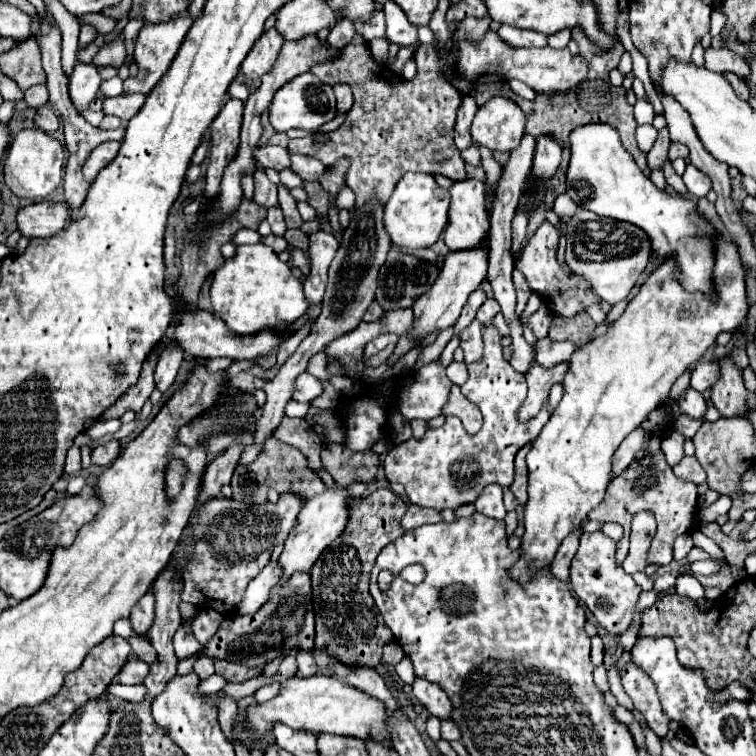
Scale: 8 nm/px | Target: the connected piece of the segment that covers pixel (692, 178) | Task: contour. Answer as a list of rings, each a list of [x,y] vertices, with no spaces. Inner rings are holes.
[[[692,164],[686,166],[686,172],[684,172],[682,178],[684,178],[686,188],[688,188],[694,196],[698,196],[698,198],[706,196],[706,194],[710,192],[710,188],[712,188],[710,178],[708,178],[702,170],[698,170],[696,166],[692,166]]]

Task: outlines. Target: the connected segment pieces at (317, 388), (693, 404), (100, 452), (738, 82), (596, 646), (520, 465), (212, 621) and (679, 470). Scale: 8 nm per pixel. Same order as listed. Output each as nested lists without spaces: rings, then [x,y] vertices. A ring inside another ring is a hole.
[[[304,372],[304,374],[300,374],[294,380],[294,394],[292,394],[294,400],[298,400],[298,402],[310,402],[312,398],[316,398],[320,394],[322,394],[322,386],[320,386],[320,382],[312,374]]]
[[[692,386],[686,388],[684,396],[678,400],[678,406],[680,406],[680,410],[684,414],[688,414],[692,418],[702,418],[704,412],[706,412],[706,400],[704,400],[704,396],[698,390],[694,390]]]
[[[108,440],[92,450],[92,464],[96,466],[108,466],[116,456],[120,454],[120,442]]]
[[[724,74],[724,78],[726,78],[726,80],[732,84],[732,88],[734,88],[736,96],[740,96],[742,100],[748,100],[748,98],[750,98],[748,86],[746,86],[746,82],[744,82],[742,78],[738,78],[736,74]]]
[[[594,636],[594,638],[592,638],[592,652],[590,652],[592,664],[594,664],[594,666],[600,666],[600,664],[602,664],[602,656],[604,656],[602,640],[600,640],[600,636]]]
[[[528,442],[526,446],[522,446],[518,450],[518,454],[516,454],[516,478],[514,478],[512,486],[510,486],[512,494],[516,496],[516,500],[520,504],[526,504],[526,498],[528,498],[528,494],[526,494],[526,488],[528,488],[528,470],[526,470],[526,460],[524,458],[526,458],[530,448],[532,448],[532,444]]]
[[[202,610],[198,614],[198,618],[194,618],[194,622],[192,622],[192,632],[194,632],[196,640],[200,644],[206,644],[214,636],[214,632],[218,630],[218,626],[224,618],[226,618],[226,614],[220,614],[220,612],[216,614],[214,610]]]
[[[684,456],[676,466],[674,466],[674,474],[682,480],[690,480],[696,486],[700,486],[702,482],[706,482],[706,472],[700,466],[700,462],[696,460],[696,456]]]

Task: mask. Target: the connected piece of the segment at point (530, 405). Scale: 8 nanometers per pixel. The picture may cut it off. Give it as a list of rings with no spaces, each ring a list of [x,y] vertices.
[[[532,362],[532,366],[526,372],[526,380],[528,380],[528,396],[522,402],[520,410],[518,410],[518,420],[520,422],[528,422],[530,418],[534,418],[542,406],[542,402],[548,398],[550,388],[554,382],[562,382],[564,374],[568,370],[566,362],[560,362],[552,368],[546,368],[538,362]]]

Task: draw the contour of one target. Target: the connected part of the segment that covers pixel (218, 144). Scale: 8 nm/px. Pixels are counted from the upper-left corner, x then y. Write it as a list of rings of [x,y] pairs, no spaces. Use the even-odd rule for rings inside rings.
[[[228,98],[220,114],[210,124],[212,142],[210,142],[210,164],[206,168],[206,192],[204,192],[206,200],[216,196],[222,172],[226,164],[236,156],[242,114],[244,114],[244,102],[238,98]]]

